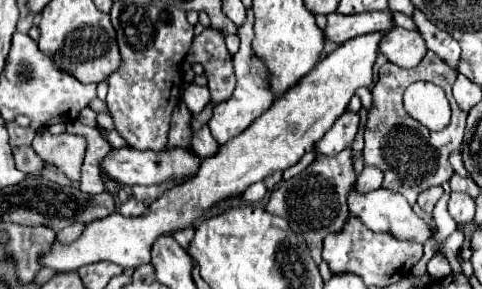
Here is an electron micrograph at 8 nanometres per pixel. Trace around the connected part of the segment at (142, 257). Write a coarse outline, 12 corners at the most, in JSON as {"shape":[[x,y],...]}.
{"shape":[[385,31],[339,45],[141,217],[113,213],[43,267],[149,263],[159,235],[295,165],[373,83]]}

